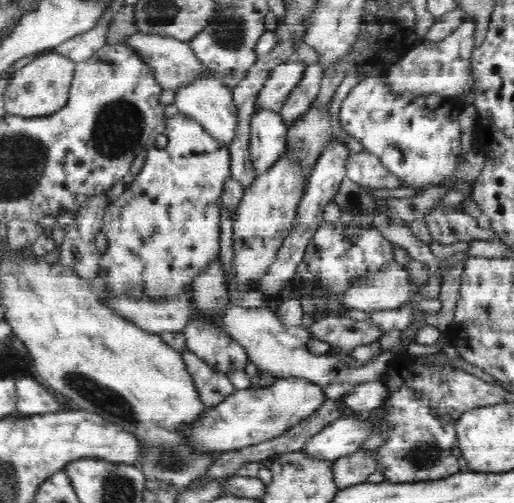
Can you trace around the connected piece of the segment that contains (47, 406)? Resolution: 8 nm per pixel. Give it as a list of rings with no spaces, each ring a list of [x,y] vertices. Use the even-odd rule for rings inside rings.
[[[18,377],[16,410],[20,415],[57,413],[61,409],[59,401],[38,380],[33,377]]]

